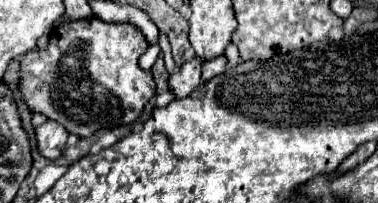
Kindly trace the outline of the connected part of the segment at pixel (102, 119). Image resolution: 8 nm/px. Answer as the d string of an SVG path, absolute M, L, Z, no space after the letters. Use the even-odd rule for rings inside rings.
M91 16L85 20L63 22L51 32L49 46L27 52L21 60L21 92L33 112L45 114L49 120L63 124L71 134L81 138L99 130L111 130L135 122L145 104L155 96L155 80L151 70L139 68L139 58L149 48L145 36L131 24L105 24Z

